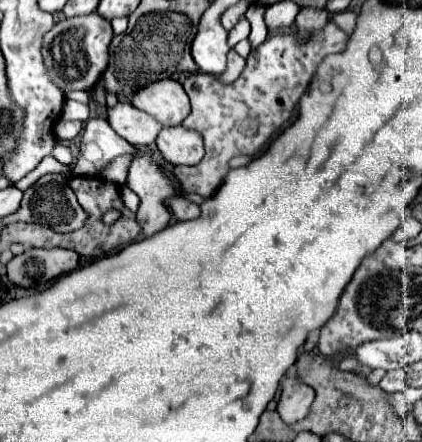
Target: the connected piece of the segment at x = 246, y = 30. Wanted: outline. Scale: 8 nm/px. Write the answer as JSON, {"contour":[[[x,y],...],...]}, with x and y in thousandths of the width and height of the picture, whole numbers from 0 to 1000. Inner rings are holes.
{"contour":[[[569,38],[555,66],[545,70],[545,106],[555,106],[573,88],[588,88],[588,79],[592,79],[592,48],[583,38]]]}

